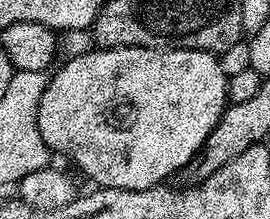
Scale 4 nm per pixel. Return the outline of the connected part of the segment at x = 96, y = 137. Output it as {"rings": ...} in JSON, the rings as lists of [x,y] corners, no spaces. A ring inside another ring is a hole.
{"rings":[[[95,47],[84,54],[75,54],[70,57],[60,70],[57,68],[51,74],[46,91],[42,91],[38,103],[38,129],[53,154],[61,153],[62,156],[69,157],[93,181],[91,183],[93,186],[102,189],[154,189],[163,186],[167,182],[164,181],[167,177],[172,177],[175,173],[179,174],[200,152],[200,148],[215,131],[220,116],[224,114],[229,104],[229,74],[224,73],[223,67],[220,66],[221,58],[214,53],[197,49],[102,49]]]}

